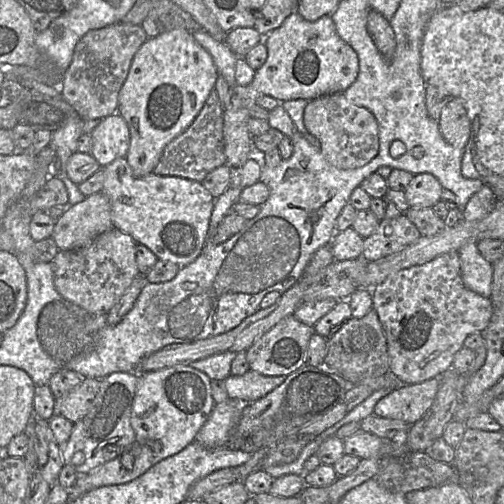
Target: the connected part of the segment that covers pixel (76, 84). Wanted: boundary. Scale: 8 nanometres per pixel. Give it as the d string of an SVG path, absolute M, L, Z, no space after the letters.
M122 21L103 28L92 29L80 38L74 48L72 61L63 74L60 93L82 120L102 119L117 113L119 91L128 75L136 51L147 38L148 36L140 24L130 24Z

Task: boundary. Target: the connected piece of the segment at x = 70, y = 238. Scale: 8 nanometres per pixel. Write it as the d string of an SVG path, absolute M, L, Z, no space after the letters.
M96 193L73 205L59 218L52 233L59 250L84 248L95 238L113 228L108 197Z

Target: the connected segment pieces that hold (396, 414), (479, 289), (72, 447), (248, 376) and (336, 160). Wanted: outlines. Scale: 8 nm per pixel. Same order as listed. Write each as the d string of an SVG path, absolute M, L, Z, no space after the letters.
M438 378L402 385L376 403L373 415L401 420L411 426L430 409L438 388Z
M469 242L458 250L464 285L483 297L490 297L493 268L478 251L477 242Z
M115 372L101 379L101 385L88 413L73 423L68 441L60 445L64 465L71 466L79 475L88 474L115 459L136 442L130 423L133 399L139 382L137 372Z
M249 369L241 376L229 375L224 380L224 384L230 399L249 404L280 386L285 378L284 376L264 376Z
M343 93L327 94L309 100L303 120L307 130L319 140L325 159L337 168L361 167L378 154L377 120L368 109L350 103Z

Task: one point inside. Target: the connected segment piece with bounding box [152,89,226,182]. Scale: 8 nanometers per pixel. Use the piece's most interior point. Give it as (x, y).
(199, 149)

